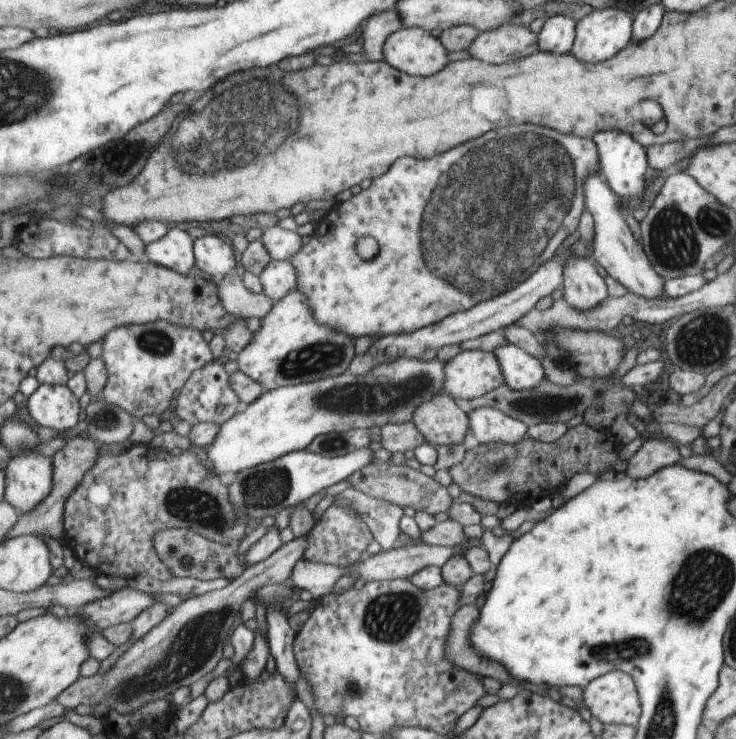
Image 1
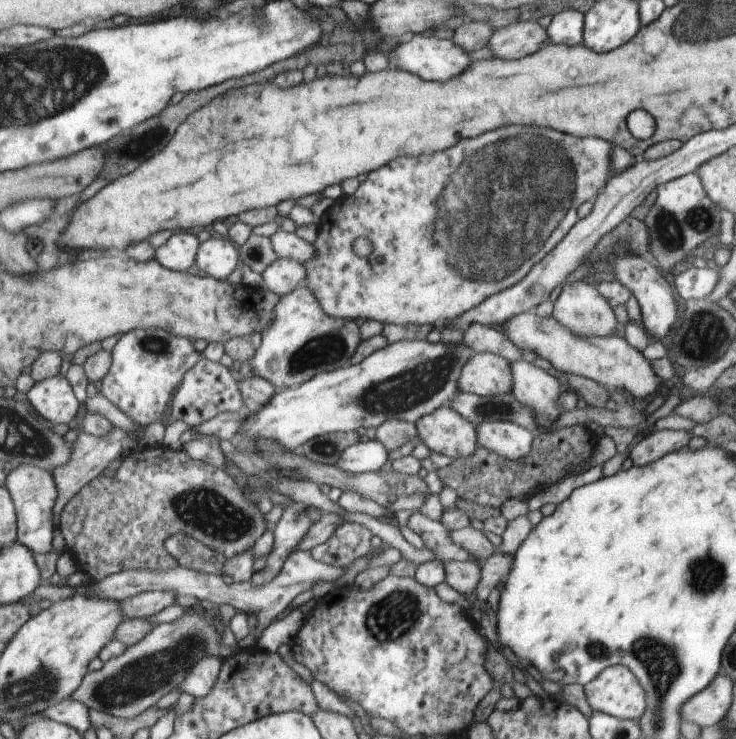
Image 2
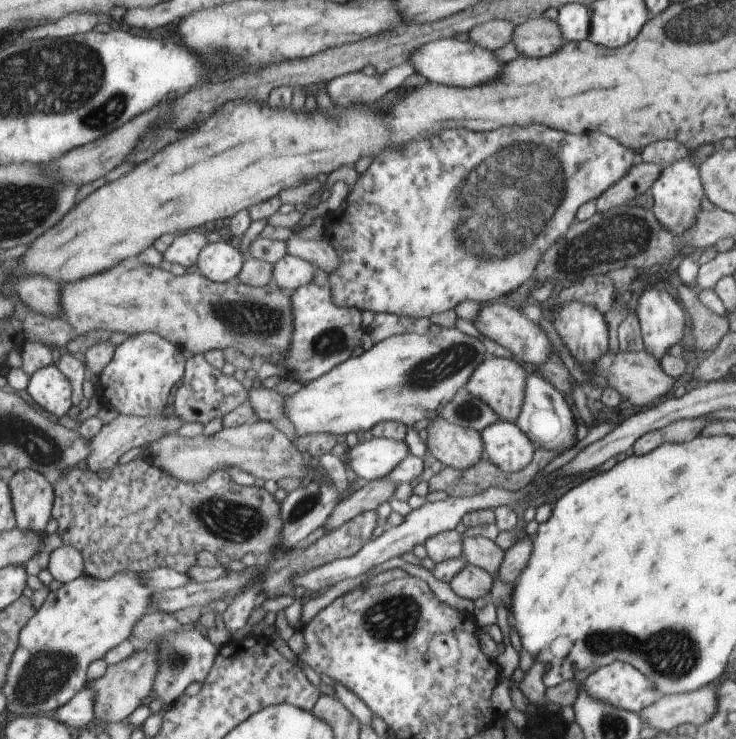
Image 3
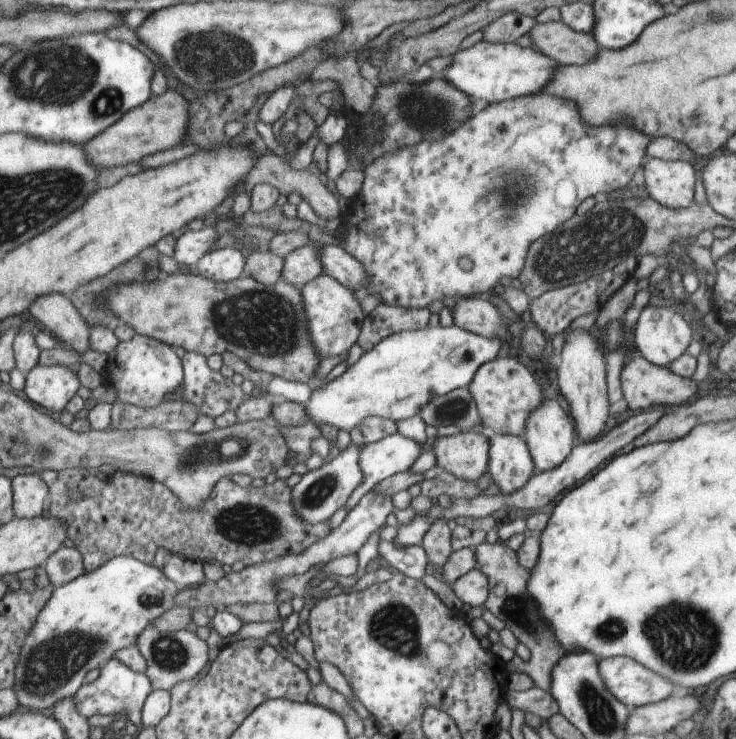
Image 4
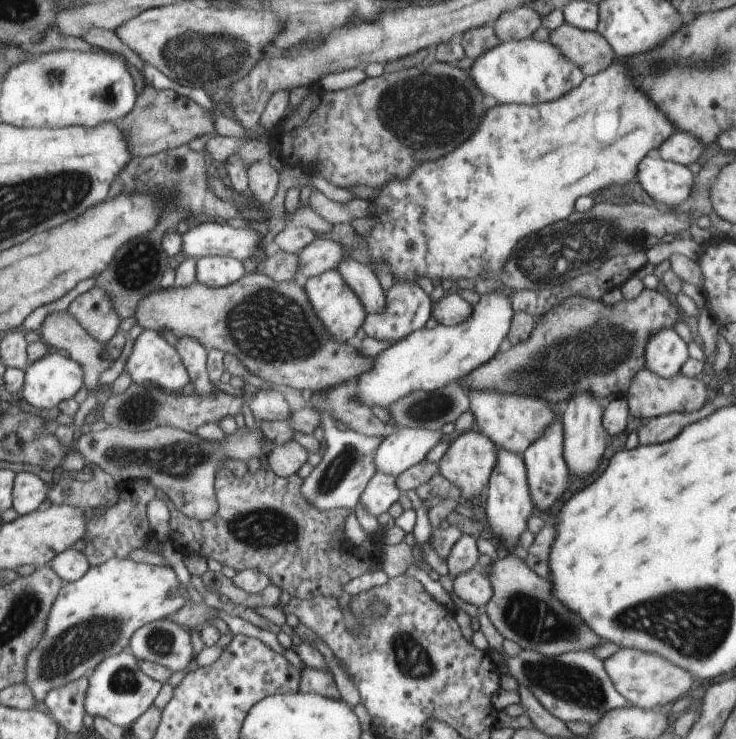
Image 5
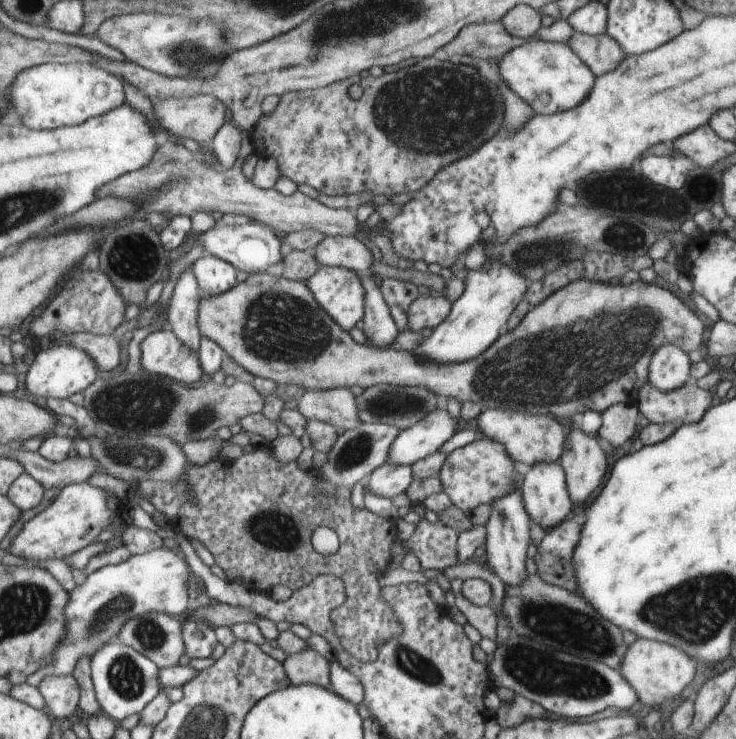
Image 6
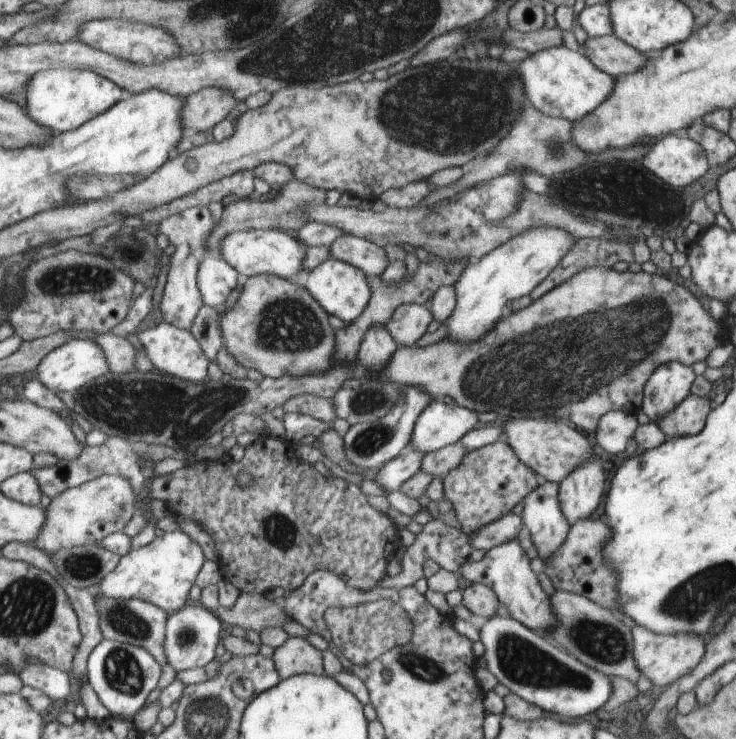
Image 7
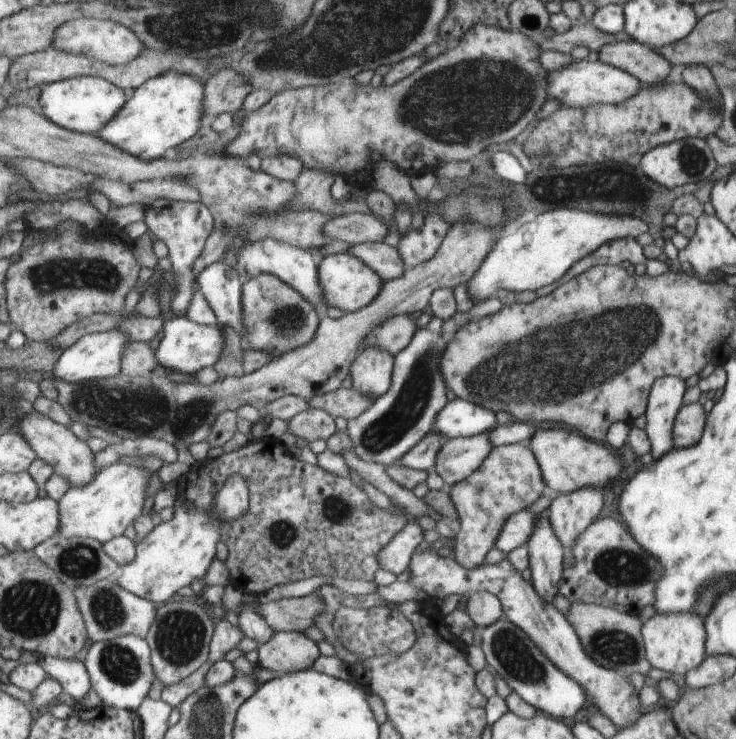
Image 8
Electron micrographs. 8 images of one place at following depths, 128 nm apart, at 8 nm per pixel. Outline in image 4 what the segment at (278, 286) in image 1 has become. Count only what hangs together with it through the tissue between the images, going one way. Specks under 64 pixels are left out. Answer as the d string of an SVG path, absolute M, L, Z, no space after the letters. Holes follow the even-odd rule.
M307 242L283 257L281 278L300 289L306 282L323 274L316 249L319 244Z

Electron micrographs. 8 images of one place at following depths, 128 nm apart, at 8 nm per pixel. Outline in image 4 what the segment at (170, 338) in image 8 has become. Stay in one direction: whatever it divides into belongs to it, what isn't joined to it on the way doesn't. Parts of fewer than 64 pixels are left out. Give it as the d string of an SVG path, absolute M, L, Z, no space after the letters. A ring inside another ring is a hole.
M136 333L130 341L121 341L104 372L103 386L116 390L117 401L142 407L157 406L181 384L181 363L167 343Z

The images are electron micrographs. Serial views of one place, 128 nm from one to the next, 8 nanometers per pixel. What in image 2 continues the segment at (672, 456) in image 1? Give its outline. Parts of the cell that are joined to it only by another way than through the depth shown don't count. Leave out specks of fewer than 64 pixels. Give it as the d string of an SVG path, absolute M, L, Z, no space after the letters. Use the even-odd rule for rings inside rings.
M662 429L645 435L630 451L633 465L643 466L660 459L668 452L683 450L691 438L685 429Z

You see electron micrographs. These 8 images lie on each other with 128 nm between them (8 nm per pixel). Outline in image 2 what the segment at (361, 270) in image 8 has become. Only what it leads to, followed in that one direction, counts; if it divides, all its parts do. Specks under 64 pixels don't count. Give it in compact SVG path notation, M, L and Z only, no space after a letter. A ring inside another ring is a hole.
M301 283L291 292L280 296L275 314L272 315L272 321L260 332L259 344L255 346L248 364L253 376L264 378L274 386L276 391L279 391L285 387L301 385L302 382L309 381L316 374L347 366L353 352L358 348L357 344L360 342L355 320L333 318L325 314L315 294Z

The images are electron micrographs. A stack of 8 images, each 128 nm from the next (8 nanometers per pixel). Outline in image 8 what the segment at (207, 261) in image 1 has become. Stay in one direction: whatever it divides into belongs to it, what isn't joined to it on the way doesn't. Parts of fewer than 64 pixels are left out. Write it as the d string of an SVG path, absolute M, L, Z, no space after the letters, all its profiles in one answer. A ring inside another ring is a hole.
M222 261L209 264L197 274L196 284L198 292L215 314L217 323L233 328L240 337L243 330L242 304L239 304L241 284L233 268Z

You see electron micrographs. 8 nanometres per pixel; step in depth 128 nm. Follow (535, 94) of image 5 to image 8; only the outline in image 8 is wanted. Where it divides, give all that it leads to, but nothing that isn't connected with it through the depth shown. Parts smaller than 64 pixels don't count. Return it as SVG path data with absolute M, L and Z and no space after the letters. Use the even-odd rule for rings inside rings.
M587 59L573 60L572 63L558 70L551 70L551 72L549 72L549 78L547 78L547 88L545 88L545 92L551 96L551 98L547 98L547 100L555 99L559 107L567 106L567 108L587 108L587 106L593 105L615 105L627 101L627 98L634 97L634 95L640 91L641 84L633 78L633 76L627 74L627 72L609 66L607 63L601 63L600 61L589 62Z

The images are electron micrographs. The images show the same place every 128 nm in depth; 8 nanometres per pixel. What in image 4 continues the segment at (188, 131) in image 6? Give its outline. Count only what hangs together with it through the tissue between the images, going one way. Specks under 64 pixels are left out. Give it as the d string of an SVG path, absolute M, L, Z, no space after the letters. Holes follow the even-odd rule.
M166 89L163 94L152 94L151 98L147 98L147 102L125 114L119 122L86 144L92 165L102 169L141 162L149 154L182 144L188 126L186 102L178 92L171 89Z

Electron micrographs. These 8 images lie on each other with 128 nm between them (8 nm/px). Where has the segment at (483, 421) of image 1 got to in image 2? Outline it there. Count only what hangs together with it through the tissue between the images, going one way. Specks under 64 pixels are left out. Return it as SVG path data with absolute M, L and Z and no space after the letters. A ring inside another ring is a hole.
M509 421L478 424L477 433L480 447L508 461L525 458L534 444L533 430Z

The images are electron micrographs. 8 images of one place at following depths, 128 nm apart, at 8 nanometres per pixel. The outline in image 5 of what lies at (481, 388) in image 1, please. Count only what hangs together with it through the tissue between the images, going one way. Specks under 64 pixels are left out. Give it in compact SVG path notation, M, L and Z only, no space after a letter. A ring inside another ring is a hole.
M469 391L467 397L474 416L474 427L482 430L482 433L490 438L495 446L518 455L523 454L533 442L537 441L555 420L549 404L538 398L527 398L523 395L502 395L487 391Z

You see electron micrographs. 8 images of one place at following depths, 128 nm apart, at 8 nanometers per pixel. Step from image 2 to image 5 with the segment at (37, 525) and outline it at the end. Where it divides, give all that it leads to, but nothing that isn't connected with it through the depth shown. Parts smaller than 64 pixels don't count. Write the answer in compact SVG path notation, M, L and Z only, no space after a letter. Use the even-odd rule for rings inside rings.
M21 471L14 482L14 510L21 515L35 512L49 498L47 484L31 472Z

